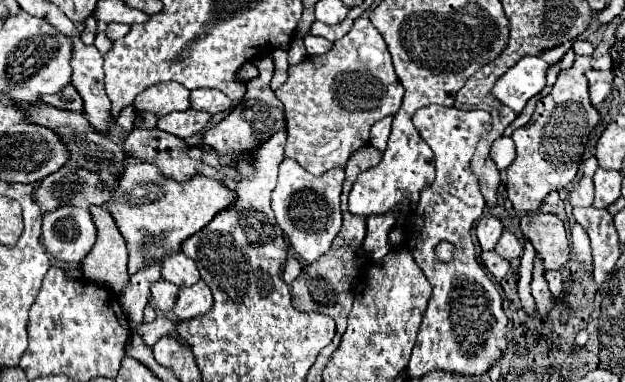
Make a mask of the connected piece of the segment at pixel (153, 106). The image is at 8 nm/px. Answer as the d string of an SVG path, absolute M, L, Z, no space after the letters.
M165 81L159 85L151 85L139 97L135 97L133 107L137 113L155 113L155 115L167 115L173 111L185 111L191 107L189 103L191 91L175 81Z

